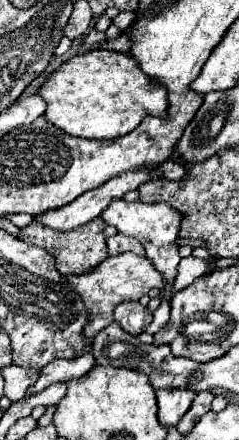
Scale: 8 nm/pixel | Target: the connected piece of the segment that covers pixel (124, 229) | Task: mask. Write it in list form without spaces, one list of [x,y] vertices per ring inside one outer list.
[[[122,198],[112,200],[106,208],[106,212],[102,212],[100,216],[104,220],[104,224],[114,226],[120,234],[124,236],[132,236],[136,240],[140,240],[140,244],[146,250],[146,258],[154,264],[154,268],[158,268],[158,272],[162,272],[162,278],[166,280],[166,284],[160,290],[160,306],[154,310],[154,320],[146,326],[146,332],[156,334],[160,328],[164,328],[168,316],[170,316],[170,298],[172,290],[174,290],[174,280],[176,280],[176,266],[180,262],[178,256],[178,246],[176,246],[176,238],[178,238],[178,228],[180,228],[180,214],[176,210],[172,210],[168,204],[144,204],[144,202],[126,202]]]

